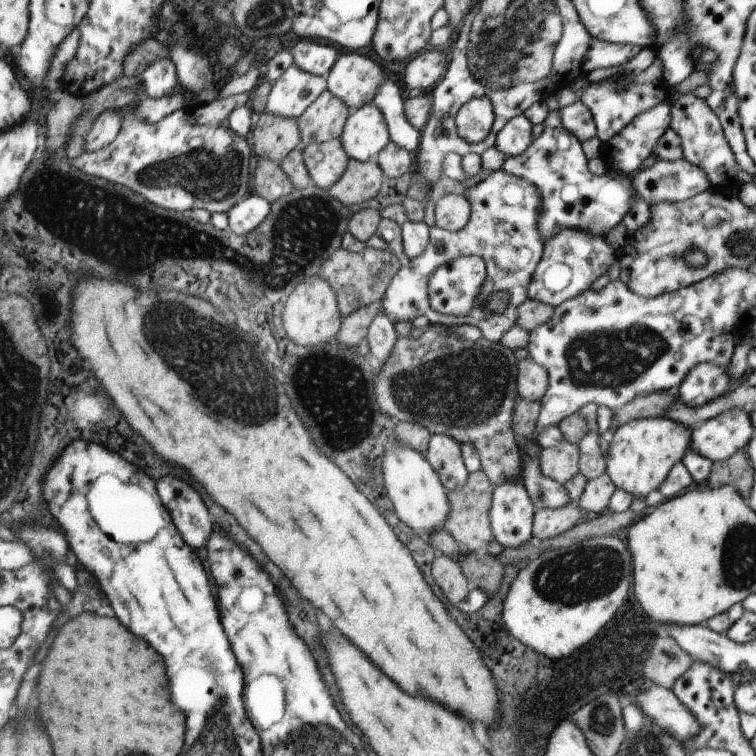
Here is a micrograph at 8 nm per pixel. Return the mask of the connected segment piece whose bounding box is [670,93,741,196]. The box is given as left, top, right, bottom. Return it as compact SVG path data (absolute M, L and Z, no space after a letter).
M691 93L681 95L674 104L670 104L670 117L670 128L677 133L681 141L683 159L706 172L711 192L734 196L741 184L735 179L735 173L739 168L717 117L705 101Z

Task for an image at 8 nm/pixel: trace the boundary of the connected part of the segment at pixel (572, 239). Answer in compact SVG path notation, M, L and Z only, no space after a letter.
M563 229L550 236L542 247L542 256L531 275L526 288L526 298L533 299L553 308L569 299L581 295L591 286L595 278L607 272L613 264L613 248L599 235L583 229Z

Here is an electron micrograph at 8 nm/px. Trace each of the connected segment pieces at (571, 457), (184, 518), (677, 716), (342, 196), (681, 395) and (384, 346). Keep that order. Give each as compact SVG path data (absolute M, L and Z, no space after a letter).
M561 439L552 447L543 447L538 452L537 466L543 476L563 484L579 473L578 459L580 457L578 445Z
M177 476L161 478L159 494L167 508L171 508L171 516L179 532L183 532L187 544L193 548L207 546L207 540L213 532L213 520L201 494Z
M653 685L634 697L634 703L658 727L679 740L693 739L700 732L696 716L668 688Z
M349 158L343 174L329 188L328 193L345 206L371 200L381 188L381 171L375 162L359 162Z
M696 365L676 390L680 402L689 408L699 408L725 394L728 382L726 369L727 365Z
M379 308L378 314L372 318L365 338L370 353L383 364L390 356L397 336L392 322L383 314L381 308Z

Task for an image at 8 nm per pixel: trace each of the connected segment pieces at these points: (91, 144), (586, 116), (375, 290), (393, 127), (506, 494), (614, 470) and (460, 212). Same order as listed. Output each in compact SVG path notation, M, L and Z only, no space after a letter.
M115 108L101 114L86 136L85 151L99 152L107 148L116 139L122 124L123 118Z
M578 99L571 105L558 109L563 128L580 143L596 136L596 126L589 109Z
M340 246L321 264L318 275L328 280L335 292L339 292L339 312L346 317L368 304L379 305L383 295L390 290L391 280L401 268L395 255L385 249L365 247L361 252L351 252Z
M387 79L378 88L374 103L385 118L386 127L389 129L389 142L406 149L407 152L416 151L420 146L421 132L413 128L406 119L397 85Z
M522 472L511 481L494 486L490 517L493 538L504 549L516 549L533 540L534 505L522 484Z
M647 417L630 420L628 423L618 425L612 434L609 443L607 459L607 474L614 484L626 493L632 494L633 498L647 496L652 490L657 490L662 480L670 472L673 464L682 460L683 455L691 446L691 428L679 424L677 421L665 417Z
M444 194L434 202L434 225L455 232L463 228L470 218L470 202L463 196Z

